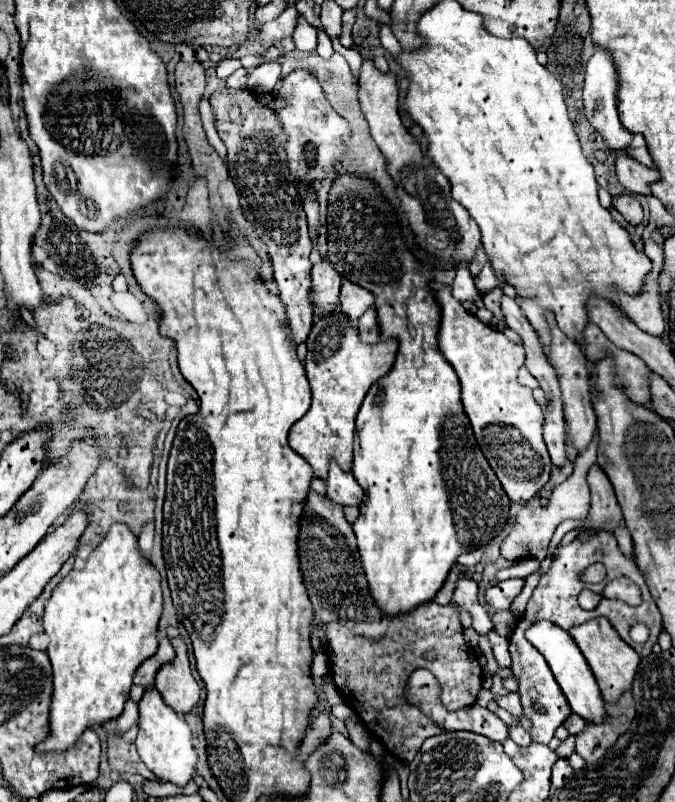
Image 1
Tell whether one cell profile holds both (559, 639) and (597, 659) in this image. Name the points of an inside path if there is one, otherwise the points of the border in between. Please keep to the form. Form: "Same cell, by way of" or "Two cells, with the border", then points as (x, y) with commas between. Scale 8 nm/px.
Two cells, with the border (570, 632), (572, 639), (580, 648), (582, 655), (584, 655), (585, 660), (588, 662), (589, 668), (591, 669), (593, 676), (596, 678), (597, 687)

